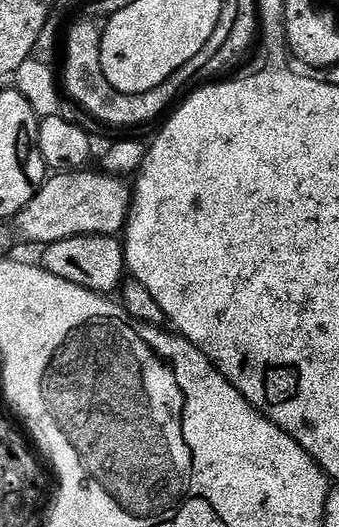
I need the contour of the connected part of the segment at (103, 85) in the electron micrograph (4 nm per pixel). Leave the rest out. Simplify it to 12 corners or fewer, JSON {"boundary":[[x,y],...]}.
{"boundary":[[100,19],[63,40],[63,88],[113,128],[160,121],[198,79],[191,62],[163,90],[128,96],[101,69]]}

